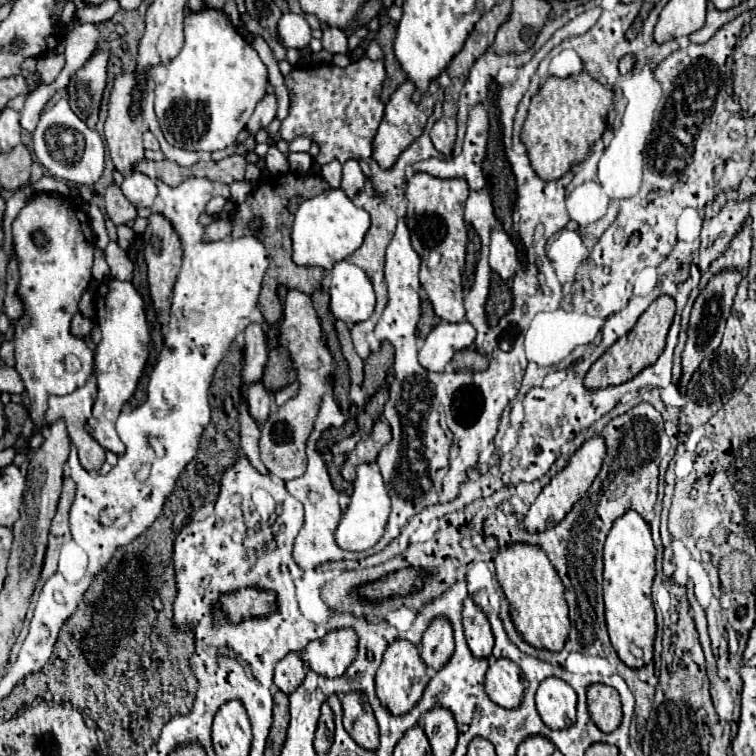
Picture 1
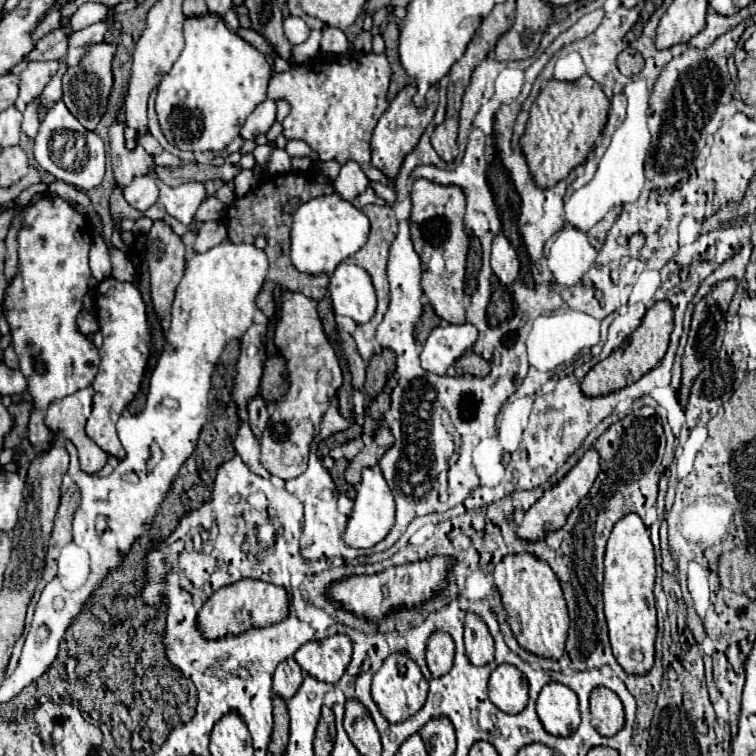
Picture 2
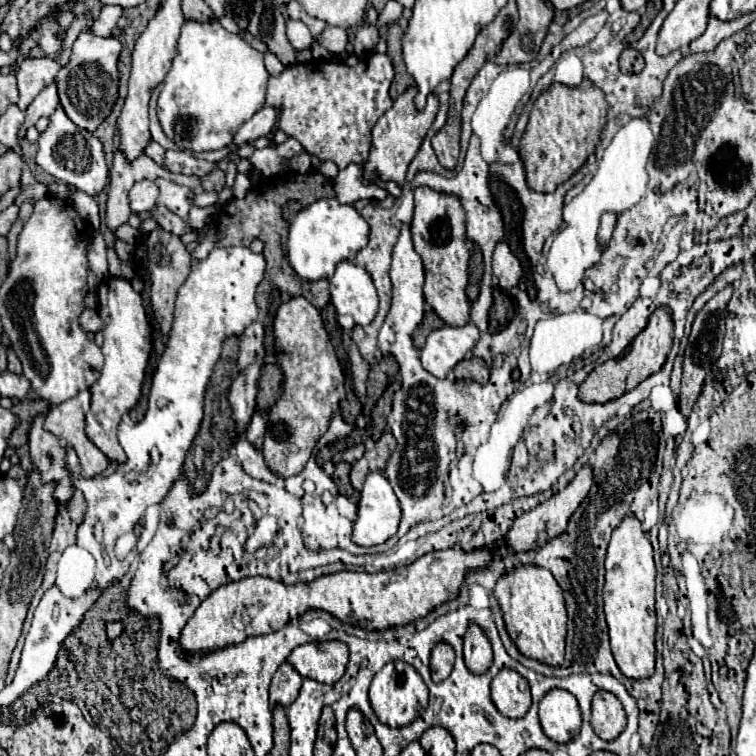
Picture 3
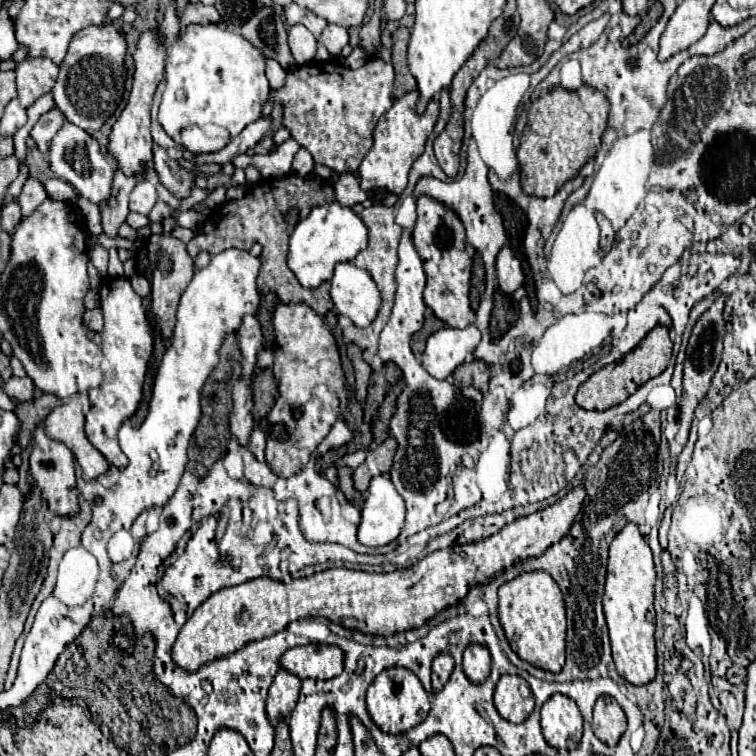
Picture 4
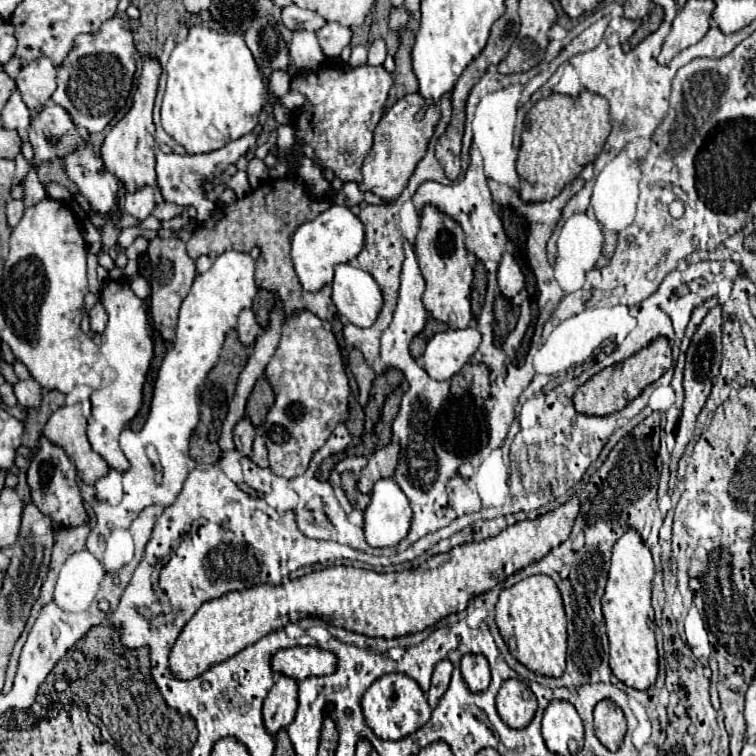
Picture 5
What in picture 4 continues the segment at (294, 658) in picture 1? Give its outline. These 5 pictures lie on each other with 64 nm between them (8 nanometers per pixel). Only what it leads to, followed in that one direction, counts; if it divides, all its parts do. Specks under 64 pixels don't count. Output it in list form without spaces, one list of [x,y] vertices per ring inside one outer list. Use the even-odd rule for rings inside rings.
[[[278,670],[266,700],[266,714],[272,726],[278,726],[284,718],[290,716],[298,702],[300,694],[300,678],[294,674],[288,674],[286,670]]]

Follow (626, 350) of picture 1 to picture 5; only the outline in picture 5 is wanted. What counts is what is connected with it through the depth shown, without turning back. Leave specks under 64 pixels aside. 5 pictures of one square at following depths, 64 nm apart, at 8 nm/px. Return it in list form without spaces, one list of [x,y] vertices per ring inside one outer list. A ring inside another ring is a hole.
[[[658,338],[650,346],[646,346],[640,354],[634,354],[632,358],[616,366],[600,370],[586,384],[582,384],[574,394],[574,408],[578,414],[584,414],[584,416],[608,416],[608,414],[620,412],[634,398],[638,398],[646,386],[654,384],[670,366],[672,366],[670,344],[666,338]]]

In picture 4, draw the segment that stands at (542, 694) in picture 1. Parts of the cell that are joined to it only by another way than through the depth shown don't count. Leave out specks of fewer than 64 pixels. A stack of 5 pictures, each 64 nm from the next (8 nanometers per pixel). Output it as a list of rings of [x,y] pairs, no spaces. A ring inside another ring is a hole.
[[[554,694],[542,706],[542,734],[556,750],[570,750],[582,738],[582,714],[578,706],[562,694]]]

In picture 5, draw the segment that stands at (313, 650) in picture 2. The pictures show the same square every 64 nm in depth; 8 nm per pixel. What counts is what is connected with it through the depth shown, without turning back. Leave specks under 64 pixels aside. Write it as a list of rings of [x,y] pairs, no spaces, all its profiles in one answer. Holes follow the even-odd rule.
[[[314,646],[284,648],[272,656],[270,668],[274,674],[282,674],[300,682],[308,676],[332,674],[336,670],[336,656]]]

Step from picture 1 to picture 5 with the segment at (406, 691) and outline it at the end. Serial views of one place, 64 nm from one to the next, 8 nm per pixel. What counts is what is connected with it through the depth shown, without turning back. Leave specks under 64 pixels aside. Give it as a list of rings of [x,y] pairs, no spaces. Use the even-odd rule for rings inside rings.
[[[386,674],[378,678],[362,698],[362,712],[364,712],[366,724],[380,740],[402,740],[414,734],[430,720],[430,714],[432,714],[424,692],[406,674]]]

